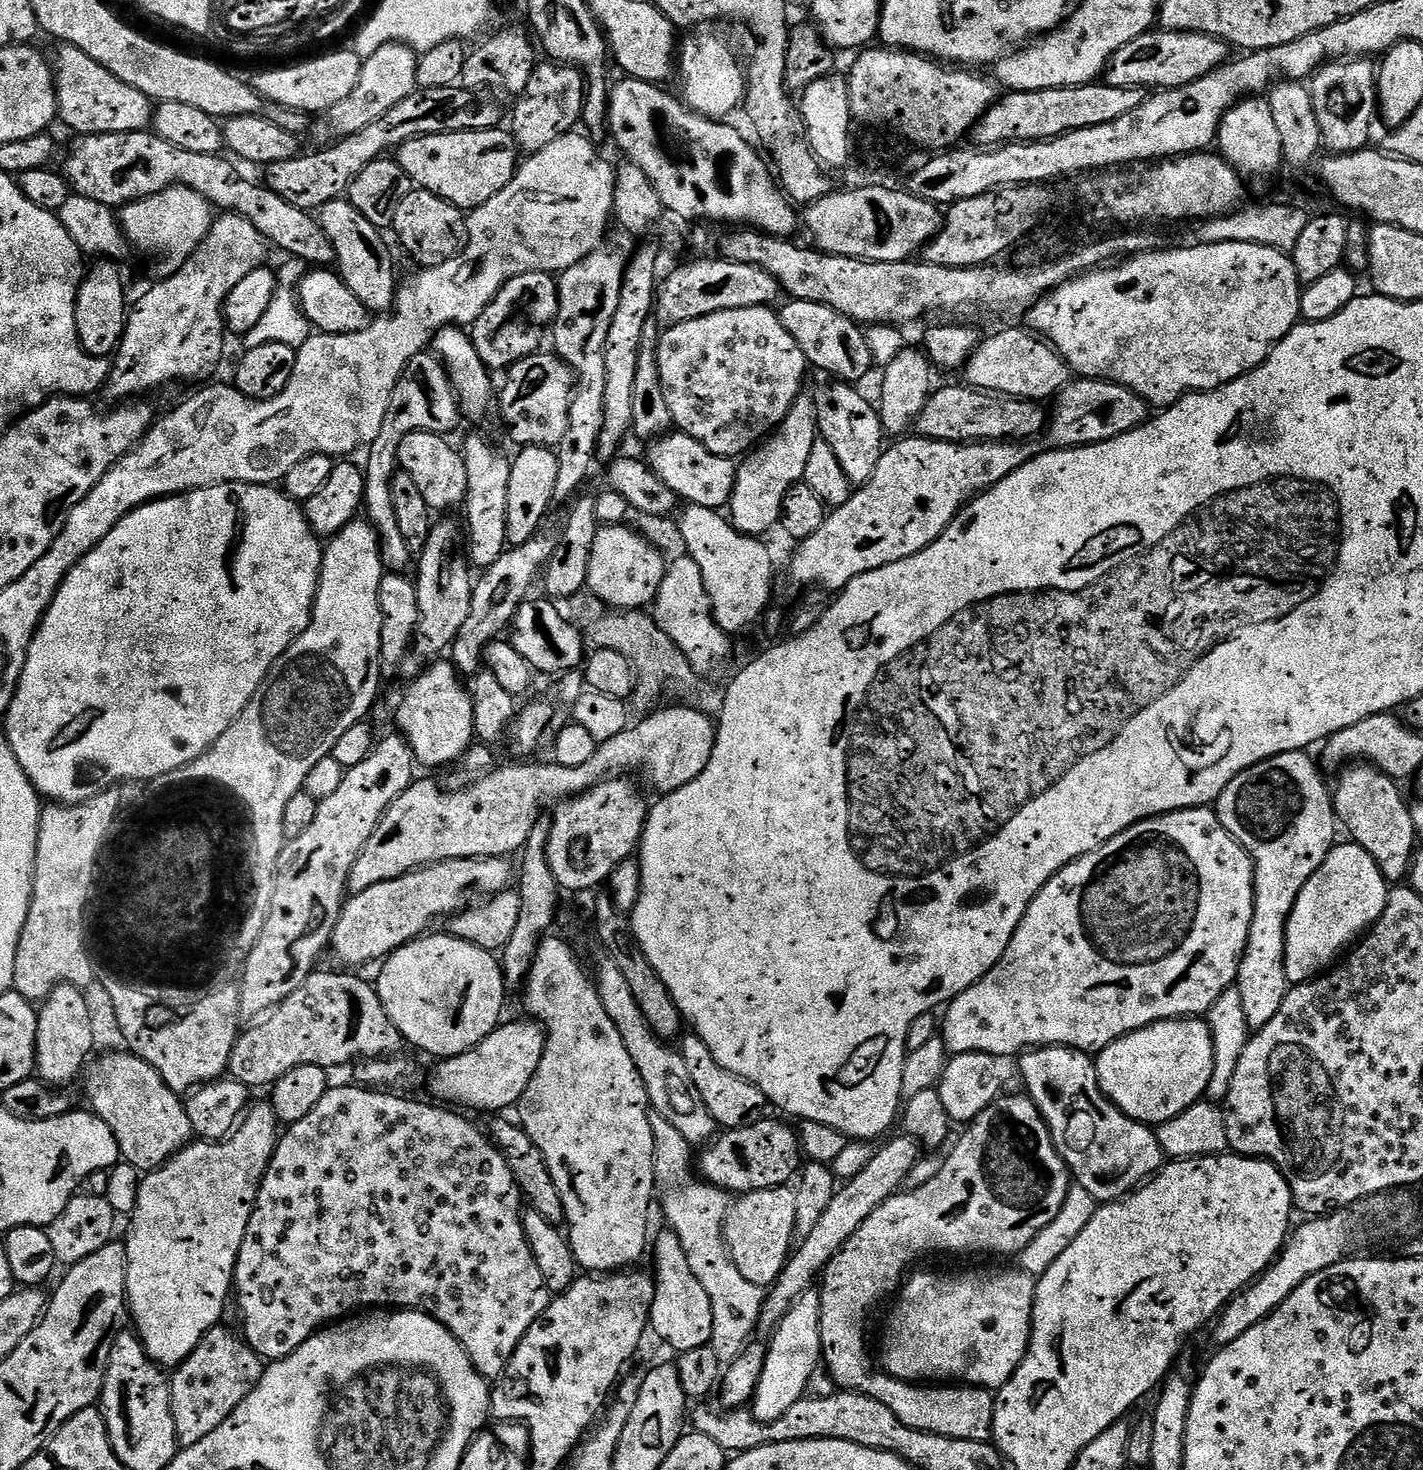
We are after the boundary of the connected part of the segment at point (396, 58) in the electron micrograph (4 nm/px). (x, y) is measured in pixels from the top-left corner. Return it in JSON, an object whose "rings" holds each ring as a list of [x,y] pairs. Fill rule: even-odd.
{"rings":[[[387,44],[374,50],[374,54],[370,54],[360,65],[358,86],[354,86],[354,91],[323,117],[325,130],[332,138],[343,138],[358,134],[358,130],[366,130],[370,122],[378,122],[386,110],[398,106],[402,98],[416,91],[417,63],[417,53],[406,44]]]}

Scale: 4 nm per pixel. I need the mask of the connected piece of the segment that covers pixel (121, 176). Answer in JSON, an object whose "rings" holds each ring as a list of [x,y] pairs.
{"rings":[[[152,130],[107,132],[97,136],[80,136],[77,141],[62,167],[63,175],[75,195],[102,202],[116,210],[168,188],[186,187],[204,196],[213,209],[245,216],[273,249],[281,248],[288,252],[289,257],[302,259],[310,266],[324,266],[333,259],[332,243],[311,211],[290,206],[286,198],[274,194],[274,190],[263,183],[255,184],[240,176],[239,170],[231,164],[233,161],[223,160],[223,155],[190,154],[190,150],[182,150],[166,142],[166,138],[157,136]]]}

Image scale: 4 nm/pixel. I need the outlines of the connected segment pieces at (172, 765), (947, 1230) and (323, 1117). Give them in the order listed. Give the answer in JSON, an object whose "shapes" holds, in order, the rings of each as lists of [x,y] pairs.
{"shapes":[[[[215,484],[209,488],[199,488],[193,492],[182,492],[179,496],[165,496],[162,500],[151,500],[149,504],[144,504],[141,508],[135,508],[130,514],[126,514],[126,518],[122,518],[122,522],[118,522],[118,526],[114,526],[114,530],[110,530],[110,534],[106,534],[106,538],[102,538],[102,542],[98,542],[98,546],[94,546],[94,550],[90,550],[90,554],[86,554],[86,558],[82,558],[82,562],[78,562],[78,566],[74,566],[74,570],[70,570],[70,574],[66,574],[58,594],[48,607],[44,621],[40,623],[40,627],[37,628],[34,638],[30,642],[26,666],[22,670],[22,678],[18,682],[16,693],[7,712],[3,713],[2,716],[2,720],[4,720],[2,731],[8,736],[10,746],[18,758],[22,770],[26,770],[26,774],[36,791],[48,802],[65,806],[81,804],[94,798],[99,792],[115,789],[120,786],[116,784],[124,784],[127,780],[147,782],[162,774],[170,774],[170,770],[186,767],[190,762],[197,760],[203,752],[212,748],[214,742],[218,742],[218,738],[222,738],[222,734],[226,734],[226,730],[230,730],[230,726],[239,718],[242,710],[246,710],[250,698],[254,698],[258,686],[262,686],[262,682],[268,677],[269,670],[275,666],[278,658],[282,658],[286,649],[306,630],[312,617],[312,608],[316,604],[316,591],[320,585],[320,567],[323,561],[324,548],[321,537],[317,536],[311,525],[308,524],[308,518],[304,514],[303,507],[276,486],[267,484]]],[[[1004,1094],[994,1101],[993,1104],[986,1106],[986,1110],[982,1110],[982,1114],[978,1114],[976,1119],[971,1121],[959,1133],[959,1140],[957,1145],[954,1146],[953,1152],[944,1156],[944,1165],[942,1166],[941,1173],[934,1175],[934,1178],[930,1182],[924,1186],[919,1186],[913,1192],[901,1190],[886,1202],[882,1202],[882,1206],[878,1206],[878,1210],[874,1210],[874,1214],[870,1214],[870,1218],[866,1218],[866,1222],[862,1222],[862,1226],[858,1226],[858,1230],[854,1230],[850,1242],[846,1242],[846,1246],[842,1246],[840,1253],[824,1269],[822,1279],[818,1284],[820,1305],[822,1306],[822,1322],[820,1323],[820,1329],[822,1330],[822,1364],[828,1369],[837,1389],[861,1392],[867,1396],[873,1396],[878,1402],[890,1406],[890,1410],[894,1410],[896,1417],[914,1430],[933,1432],[939,1436],[958,1438],[959,1440],[988,1440],[992,1435],[992,1423],[994,1422],[994,1410],[996,1409],[996,1401],[993,1393],[989,1389],[979,1386],[925,1386],[920,1382],[899,1380],[898,1378],[889,1376],[883,1370],[875,1372],[872,1369],[874,1356],[873,1353],[872,1356],[868,1353],[868,1336],[864,1333],[864,1327],[868,1324],[868,1315],[879,1306],[880,1299],[883,1296],[890,1295],[892,1291],[893,1295],[901,1287],[906,1273],[913,1267],[911,1264],[915,1260],[922,1259],[923,1256],[932,1256],[935,1252],[993,1252],[996,1256],[1015,1257],[1022,1250],[1026,1250],[1026,1246],[1030,1246],[1030,1242],[1034,1242],[1034,1238],[1038,1234],[1042,1234],[1042,1230],[1046,1230],[1046,1226],[1050,1226],[1050,1222],[1054,1222],[1054,1218],[1058,1218],[1058,1210],[1062,1210],[1062,1206],[1066,1202],[1066,1194],[1073,1187],[1074,1181],[1072,1173],[1068,1171],[1068,1163],[1064,1161],[1061,1149],[1054,1146],[1052,1135],[1042,1118],[1042,1114],[1038,1110],[1038,1106],[1028,1095]]],[[[329,1087],[328,1092],[322,1094],[322,1102],[318,1102],[318,1106],[314,1106],[302,1122],[291,1125],[285,1131],[288,1133],[285,1136],[283,1133],[276,1141],[276,1149],[260,1184],[260,1193],[250,1214],[250,1226],[246,1226],[246,1238],[242,1238],[242,1250],[236,1263],[234,1296],[240,1299],[240,1312],[244,1315],[243,1339],[260,1355],[261,1361],[271,1362],[294,1354],[294,1350],[298,1350],[298,1346],[302,1346],[302,1342],[315,1332],[353,1315],[357,1310],[380,1310],[387,1306],[392,1310],[425,1312],[445,1324],[485,1380],[495,1382],[504,1375],[526,1330],[530,1330],[530,1326],[534,1326],[538,1317],[548,1309],[550,1299],[546,1282],[542,1282],[542,1273],[538,1270],[538,1262],[534,1262],[534,1254],[522,1230],[524,1217],[518,1182],[510,1172],[506,1158],[493,1144],[492,1137],[483,1127],[479,1128],[466,1117],[459,1116],[464,1115],[459,1111],[435,1103],[419,1104],[416,1100],[403,1100],[400,1097],[403,1095],[389,1094],[384,1090],[351,1087]]]]}

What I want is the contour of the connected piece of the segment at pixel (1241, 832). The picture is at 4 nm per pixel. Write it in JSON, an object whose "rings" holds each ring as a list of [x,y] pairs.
{"rings":[[[1307,751],[1283,752],[1269,760],[1258,762],[1222,790],[1214,811],[1220,817],[1222,826],[1244,847],[1252,858],[1254,874],[1254,918],[1250,922],[1250,934],[1240,955],[1240,965],[1236,971],[1234,987],[1242,994],[1242,1011],[1246,1014],[1249,1029],[1266,1026],[1282,1006],[1289,990],[1289,982],[1284,970],[1284,931],[1288,929],[1288,915],[1292,913],[1294,902],[1306,886],[1306,882],[1326,862],[1329,852],[1337,843],[1338,821],[1336,809],[1332,806],[1333,793],[1324,785],[1320,777],[1321,765],[1308,757]]]}

